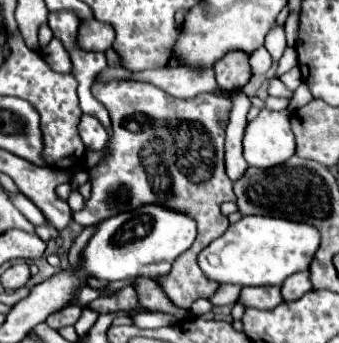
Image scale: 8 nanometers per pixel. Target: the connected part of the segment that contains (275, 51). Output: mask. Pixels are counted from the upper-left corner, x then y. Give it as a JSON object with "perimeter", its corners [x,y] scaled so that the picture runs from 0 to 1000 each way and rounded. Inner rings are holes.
{"perimeter":[[[811,79],[805,90],[794,90],[794,102],[782,108],[782,143],[794,149],[794,160],[805,166],[805,178],[823,178],[823,166],[841,149],[841,90],[835,79]]]}

